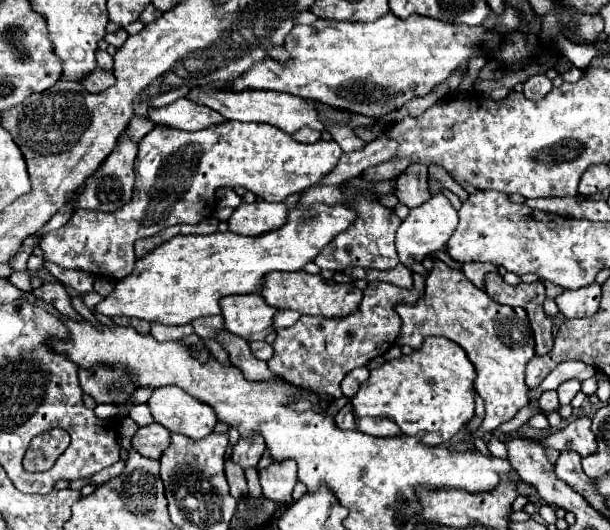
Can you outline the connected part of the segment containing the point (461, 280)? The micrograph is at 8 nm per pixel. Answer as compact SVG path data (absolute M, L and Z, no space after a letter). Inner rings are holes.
M434 259L434 269L426 277L424 295L414 305L396 305L394 311L402 319L402 329L396 339L398 345L420 349L424 337L440 335L458 343L476 367L474 387L486 403L486 419L482 421L480 430L471 434L468 442L451 444L452 451L464 452L472 448L476 438L482 438L484 433L494 431L498 425L510 421L518 409L528 403L524 365L534 357L534 335L528 315L522 307L496 303L486 295L486 291L474 287L460 269L448 267L440 259Z

